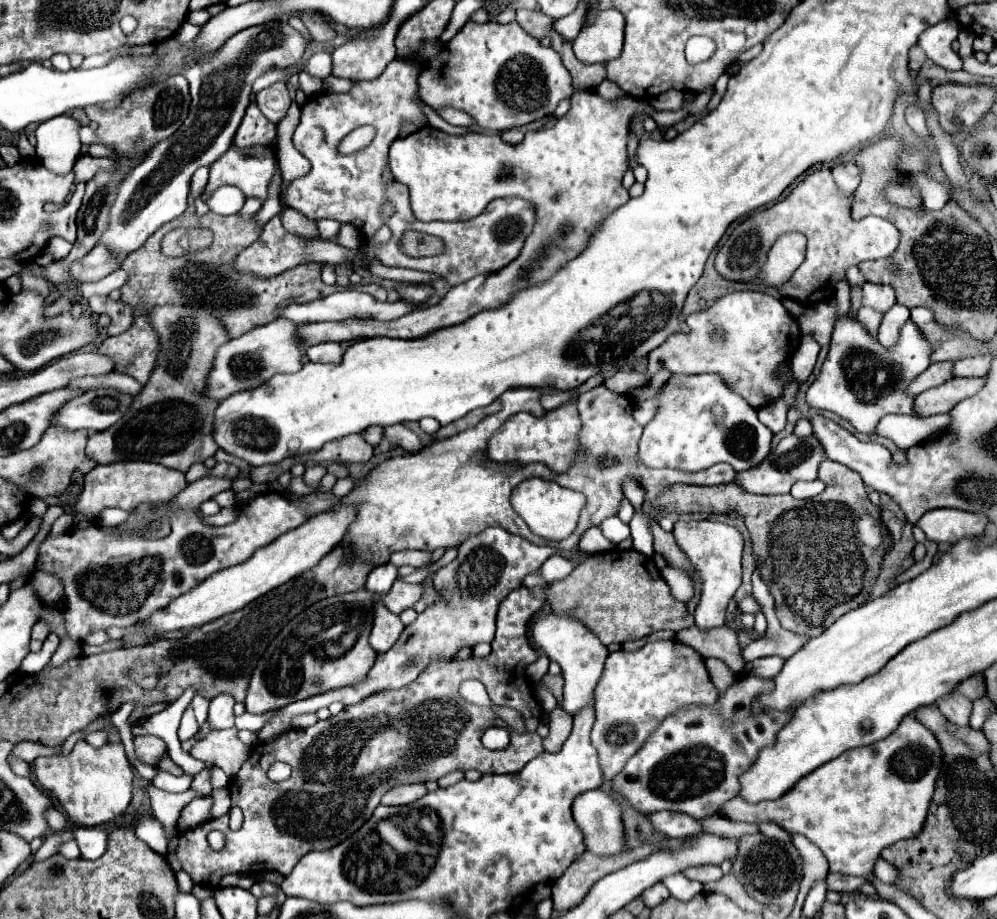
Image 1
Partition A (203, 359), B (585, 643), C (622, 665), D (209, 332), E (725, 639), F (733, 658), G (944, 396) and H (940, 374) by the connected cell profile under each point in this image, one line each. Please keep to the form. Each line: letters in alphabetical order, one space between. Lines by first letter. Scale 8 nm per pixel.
A D
B
C
E F
G
H

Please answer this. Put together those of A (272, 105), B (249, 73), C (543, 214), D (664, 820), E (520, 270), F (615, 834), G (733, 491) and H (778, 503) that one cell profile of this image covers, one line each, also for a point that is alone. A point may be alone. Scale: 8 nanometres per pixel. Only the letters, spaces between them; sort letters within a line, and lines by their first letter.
A
B
C E
D
F
G H

